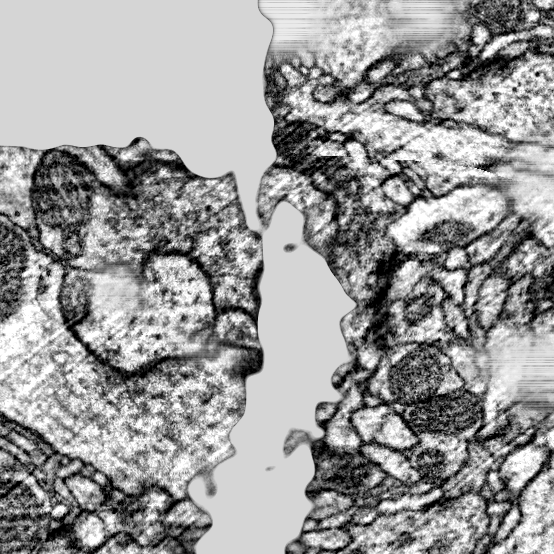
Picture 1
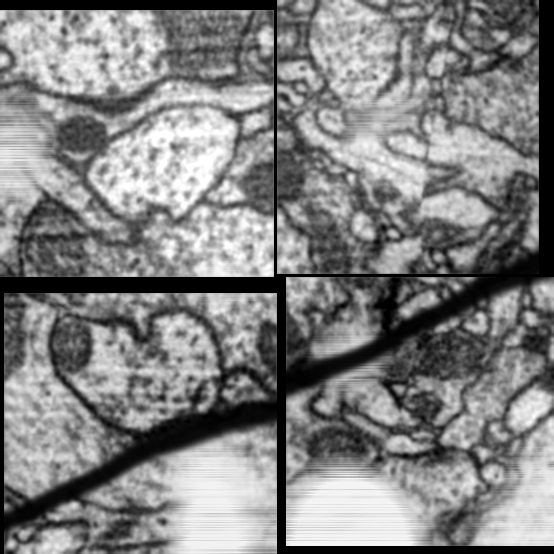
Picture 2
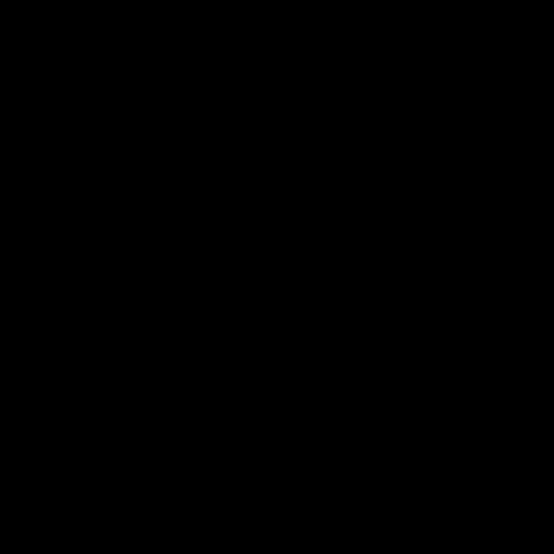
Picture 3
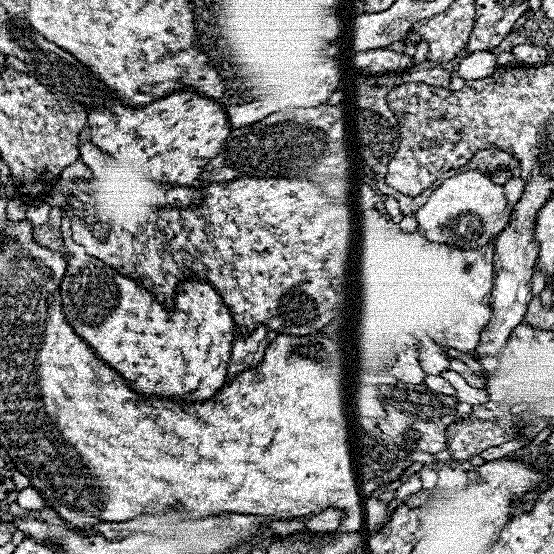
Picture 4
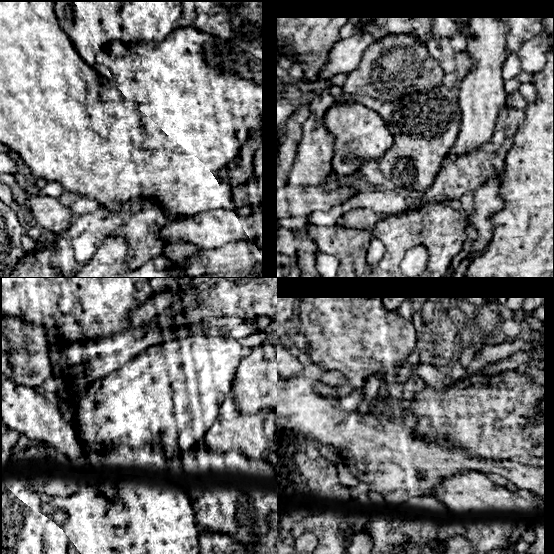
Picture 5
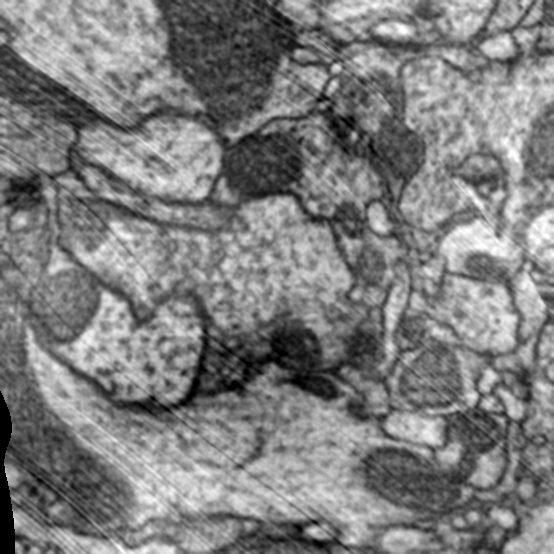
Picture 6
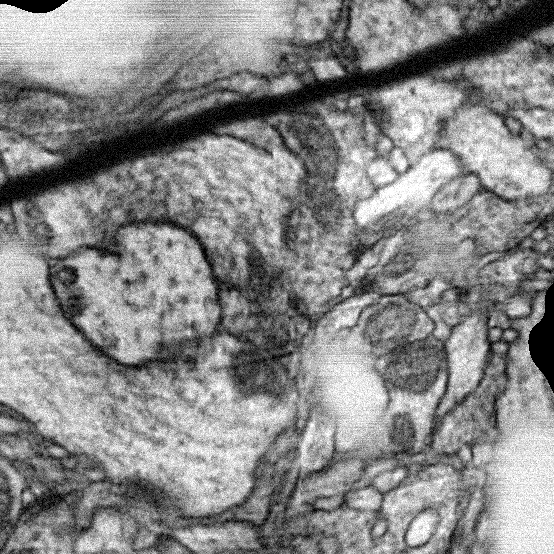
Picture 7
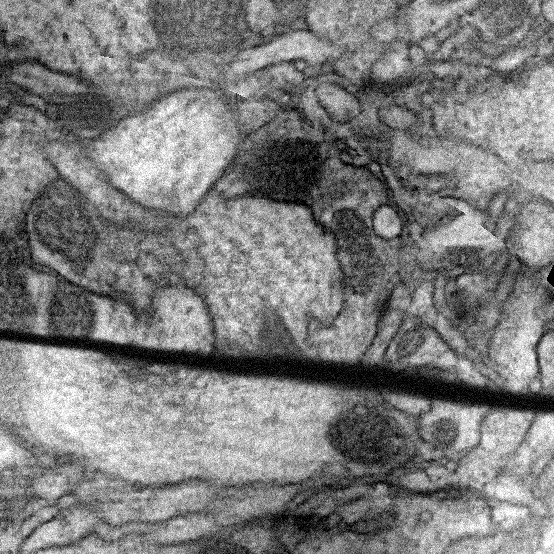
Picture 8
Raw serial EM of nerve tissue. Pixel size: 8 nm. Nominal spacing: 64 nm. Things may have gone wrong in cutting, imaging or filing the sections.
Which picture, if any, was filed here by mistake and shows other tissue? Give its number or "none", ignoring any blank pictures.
none

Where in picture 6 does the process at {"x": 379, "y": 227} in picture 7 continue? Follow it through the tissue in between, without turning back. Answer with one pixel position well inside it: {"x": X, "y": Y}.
{"x": 482, "y": 252}

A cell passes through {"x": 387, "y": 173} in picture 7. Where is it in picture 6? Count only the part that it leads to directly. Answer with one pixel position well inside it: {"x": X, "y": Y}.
{"x": 378, "y": 221}

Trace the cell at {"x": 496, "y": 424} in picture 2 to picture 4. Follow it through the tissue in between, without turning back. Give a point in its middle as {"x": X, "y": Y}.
{"x": 498, "y": 452}

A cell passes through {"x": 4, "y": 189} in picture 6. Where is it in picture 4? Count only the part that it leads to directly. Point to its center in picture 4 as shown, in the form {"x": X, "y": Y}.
{"x": 292, "y": 430}

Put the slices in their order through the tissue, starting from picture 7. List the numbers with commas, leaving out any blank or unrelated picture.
7, 5, 1, 2, 8, 4, 6

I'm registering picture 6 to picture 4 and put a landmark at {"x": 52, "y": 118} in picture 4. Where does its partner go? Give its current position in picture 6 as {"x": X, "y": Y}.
{"x": 41, "y": 135}

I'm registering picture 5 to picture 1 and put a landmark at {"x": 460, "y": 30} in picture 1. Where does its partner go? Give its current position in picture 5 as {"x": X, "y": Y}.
{"x": 450, "y": 338}

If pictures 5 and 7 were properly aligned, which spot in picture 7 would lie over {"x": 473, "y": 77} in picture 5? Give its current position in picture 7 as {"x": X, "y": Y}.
{"x": 461, "y": 326}

